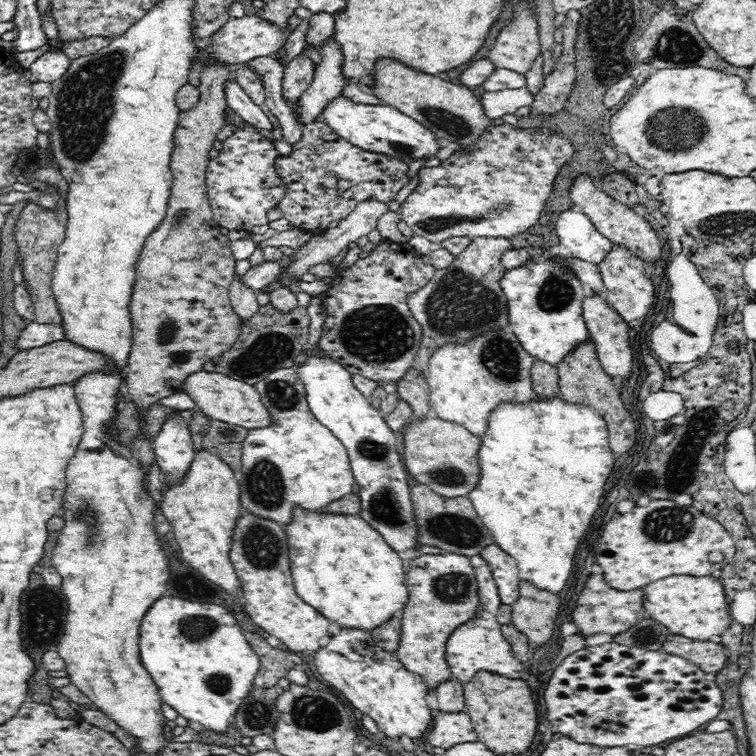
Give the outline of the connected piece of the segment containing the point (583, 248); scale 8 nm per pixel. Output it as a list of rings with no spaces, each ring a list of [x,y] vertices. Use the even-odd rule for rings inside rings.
[[[577,208],[564,210],[555,222],[560,240],[574,258],[598,264],[614,244],[596,230],[596,225]]]

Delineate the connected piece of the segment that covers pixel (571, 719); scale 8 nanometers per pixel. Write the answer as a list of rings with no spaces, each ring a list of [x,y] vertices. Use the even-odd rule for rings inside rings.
[[[614,641],[607,642],[596,646],[587,646],[582,650],[577,650],[569,654],[556,667],[544,691],[544,704],[546,705],[546,720],[550,720],[549,724],[557,736],[567,736],[576,742],[584,744],[594,744],[601,747],[626,747],[628,750],[634,750],[638,746],[654,746],[654,744],[662,744],[666,740],[674,740],[674,738],[682,738],[686,734],[690,734],[692,730],[698,730],[702,724],[710,722],[714,718],[718,718],[723,707],[723,692],[715,681],[715,674],[704,672],[699,666],[692,664],[688,659],[668,654],[664,650],[646,650],[631,646],[624,646]]]

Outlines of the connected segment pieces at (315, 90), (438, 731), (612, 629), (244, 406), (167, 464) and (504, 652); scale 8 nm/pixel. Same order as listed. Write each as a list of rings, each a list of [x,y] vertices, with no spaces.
[[[329,36],[319,48],[322,59],[315,68],[310,86],[298,99],[300,108],[296,108],[296,120],[304,126],[322,115],[322,110],[334,97],[341,94],[349,82],[342,75],[342,51],[340,43]]]
[[[466,711],[444,712],[433,714],[434,725],[427,740],[432,746],[449,749],[455,744],[478,741],[478,733],[474,731],[470,715]]]
[[[592,574],[578,596],[580,596],[580,600],[576,602],[572,621],[580,628],[579,634],[584,637],[602,633],[616,636],[616,634],[626,632],[640,620],[648,618],[648,612],[642,606],[644,604],[644,592],[642,590],[630,590],[630,592],[612,590],[612,587],[608,586],[605,581],[603,574]]]
[[[200,370],[186,377],[182,391],[186,392],[197,405],[196,408],[210,419],[236,424],[247,429],[264,428],[272,422],[272,417],[261,401],[260,393],[255,389],[255,385],[230,378],[228,375]]]
[[[176,409],[153,438],[155,462],[165,476],[166,485],[162,490],[179,483],[195,457],[191,434],[195,410]]]
[[[480,556],[470,557],[478,583],[479,609],[475,617],[460,625],[448,637],[445,644],[445,662],[451,670],[451,678],[465,684],[481,670],[508,678],[523,679],[524,665],[513,654],[510,643],[504,638],[497,612],[502,604],[490,565]]]

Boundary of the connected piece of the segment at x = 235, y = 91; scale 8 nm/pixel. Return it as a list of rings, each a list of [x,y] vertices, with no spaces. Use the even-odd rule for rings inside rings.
[[[224,82],[225,98],[228,109],[234,109],[239,116],[256,128],[272,130],[272,122],[267,118],[254,101],[246,94],[246,91],[236,82]]]

